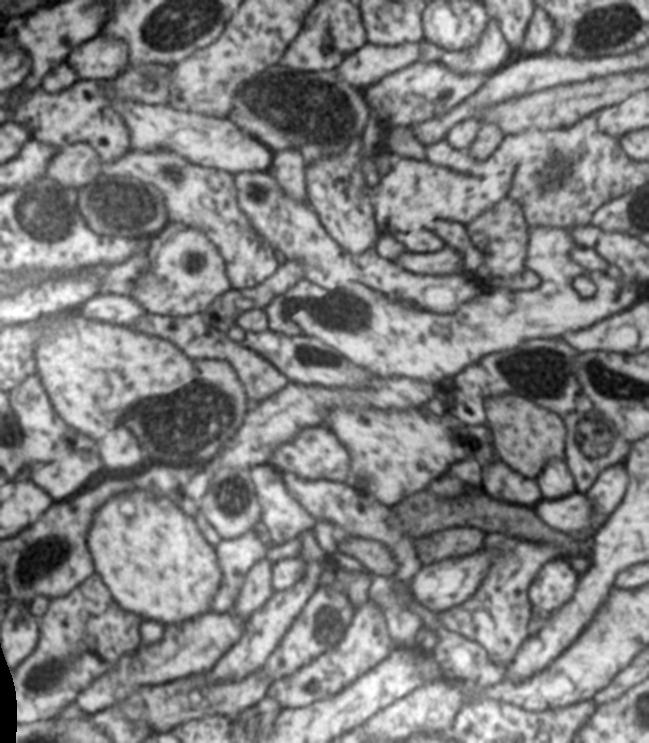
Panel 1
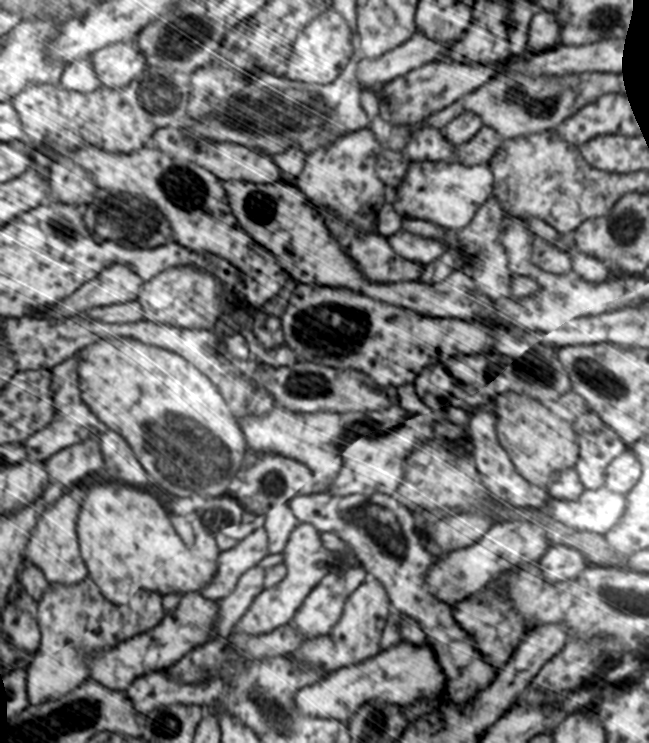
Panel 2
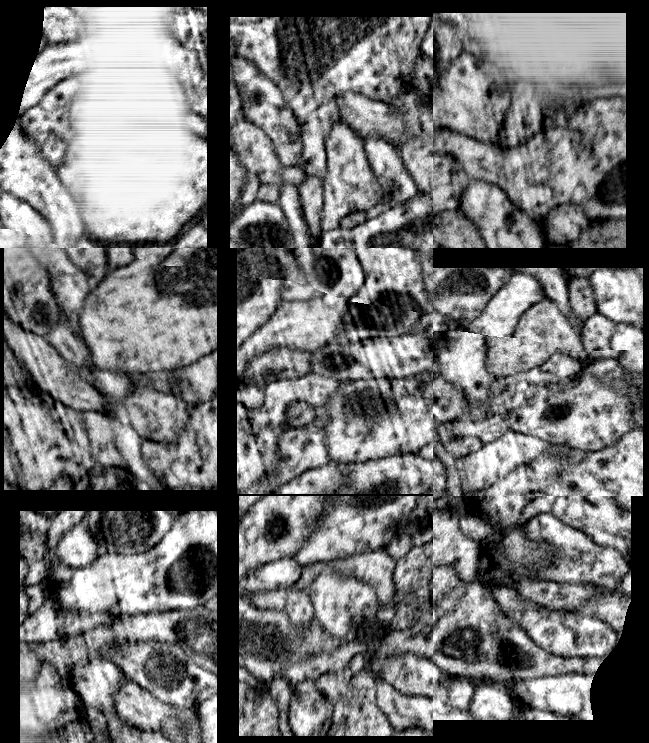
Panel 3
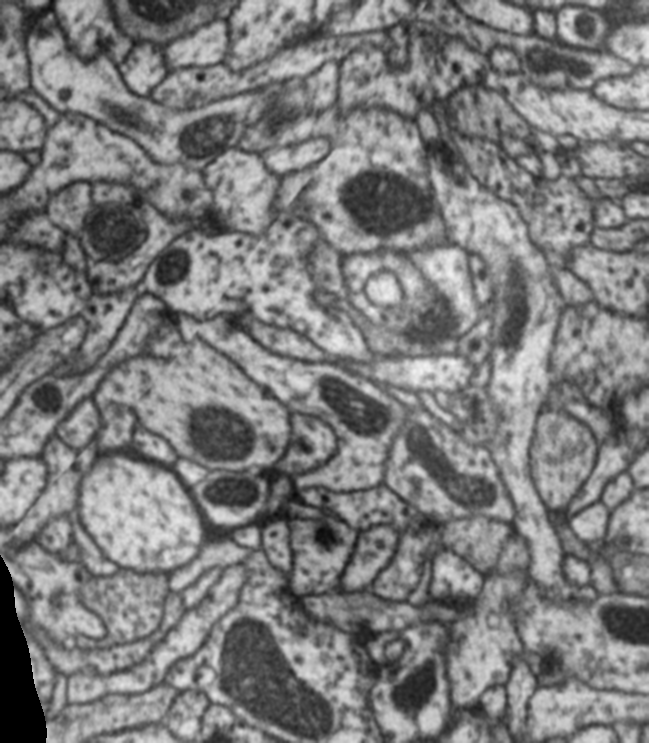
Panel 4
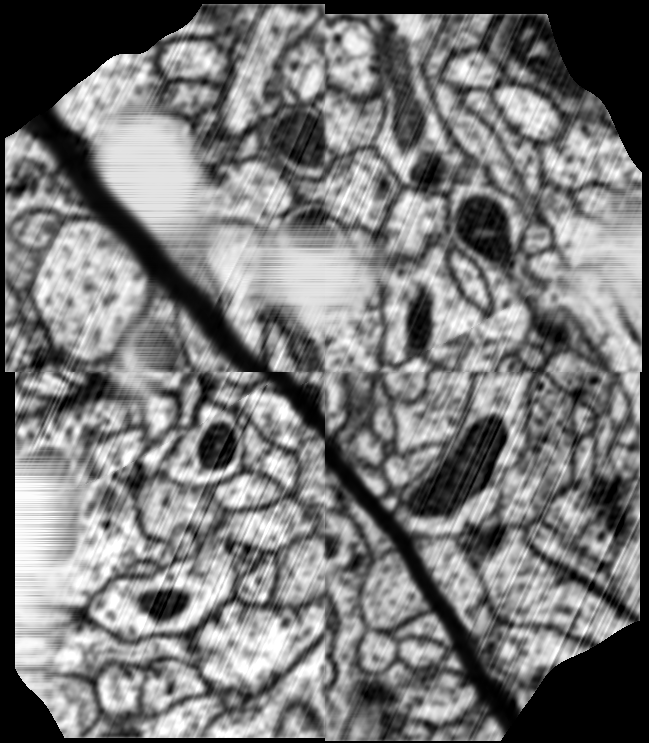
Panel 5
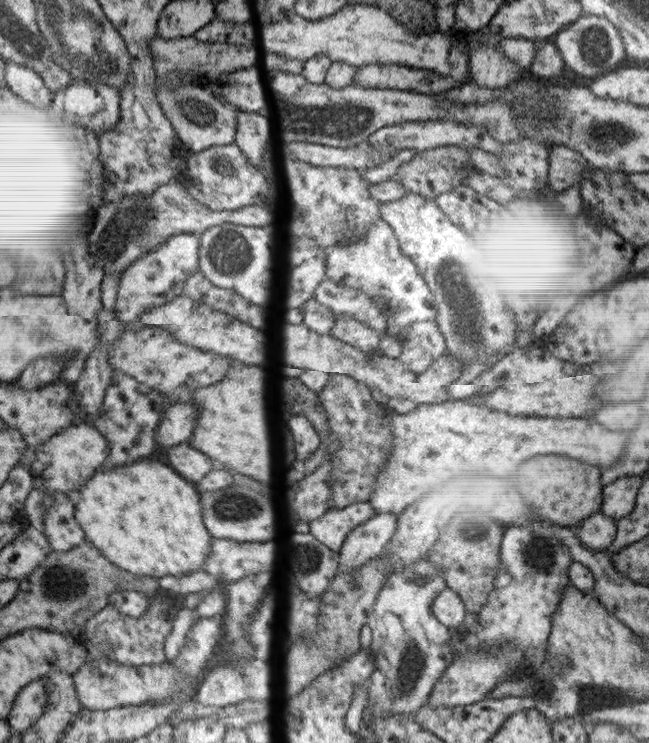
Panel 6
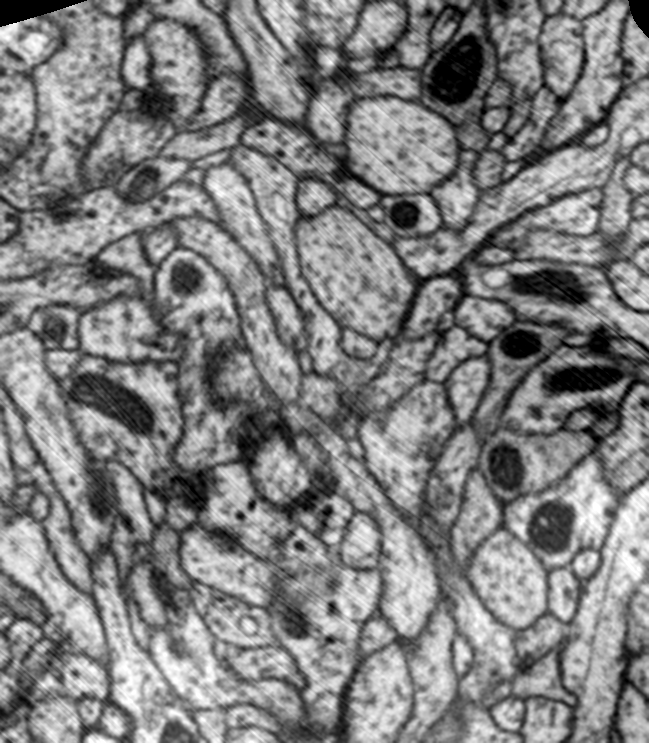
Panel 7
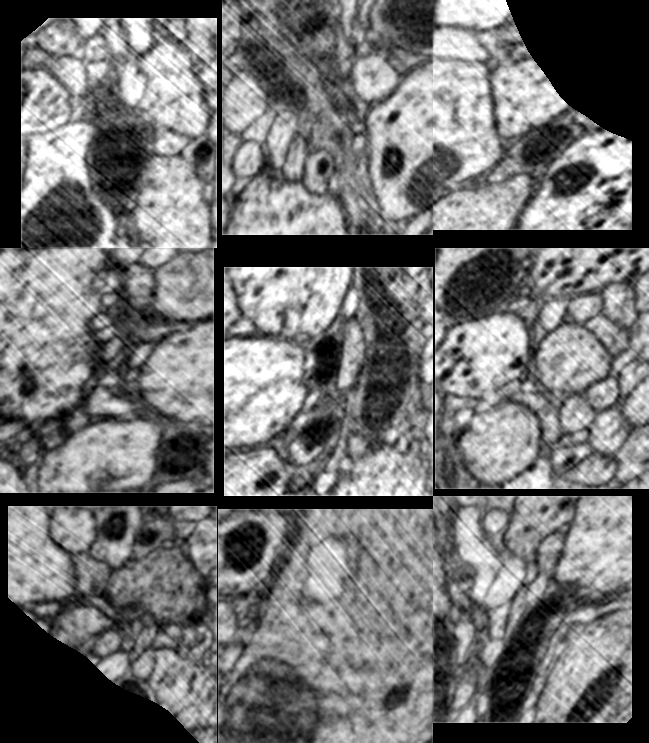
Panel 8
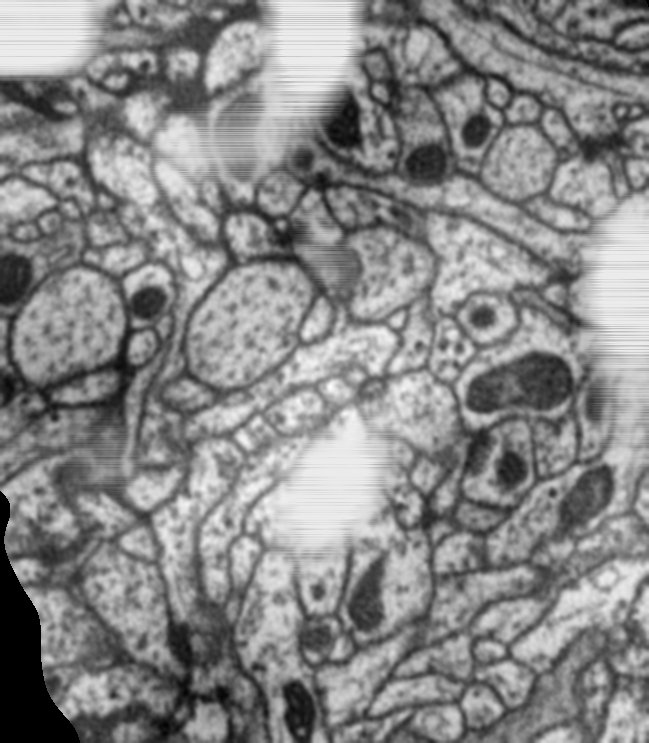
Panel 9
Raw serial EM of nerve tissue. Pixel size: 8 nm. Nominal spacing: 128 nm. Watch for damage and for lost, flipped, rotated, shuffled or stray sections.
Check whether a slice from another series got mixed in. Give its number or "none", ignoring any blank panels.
8

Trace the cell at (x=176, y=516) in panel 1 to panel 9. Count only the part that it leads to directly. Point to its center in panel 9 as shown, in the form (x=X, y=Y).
(x=75, y=321)

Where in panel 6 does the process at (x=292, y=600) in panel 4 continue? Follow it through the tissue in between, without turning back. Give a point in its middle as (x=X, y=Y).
(x=310, y=730)

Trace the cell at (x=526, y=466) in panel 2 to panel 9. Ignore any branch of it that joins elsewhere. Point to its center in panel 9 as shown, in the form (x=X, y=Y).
(x=519, y=165)

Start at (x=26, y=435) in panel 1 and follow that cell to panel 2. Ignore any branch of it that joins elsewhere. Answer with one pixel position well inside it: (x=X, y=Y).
(x=74, y=422)

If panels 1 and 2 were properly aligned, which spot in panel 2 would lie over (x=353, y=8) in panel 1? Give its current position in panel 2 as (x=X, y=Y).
(x=344, y=19)

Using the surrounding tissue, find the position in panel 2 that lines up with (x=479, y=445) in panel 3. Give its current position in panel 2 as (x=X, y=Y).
(x=478, y=334)

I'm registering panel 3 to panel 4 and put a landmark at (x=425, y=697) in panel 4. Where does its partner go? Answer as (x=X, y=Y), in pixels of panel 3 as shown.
(x=443, y=58)

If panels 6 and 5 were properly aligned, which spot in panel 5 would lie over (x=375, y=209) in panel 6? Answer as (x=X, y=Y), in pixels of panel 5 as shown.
(x=505, y=355)

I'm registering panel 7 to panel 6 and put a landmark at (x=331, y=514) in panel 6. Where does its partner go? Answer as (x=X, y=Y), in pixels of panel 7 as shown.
(x=440, y=342)

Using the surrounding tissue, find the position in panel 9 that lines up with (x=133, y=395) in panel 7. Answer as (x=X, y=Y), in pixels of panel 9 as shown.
(x=362, y=558)

